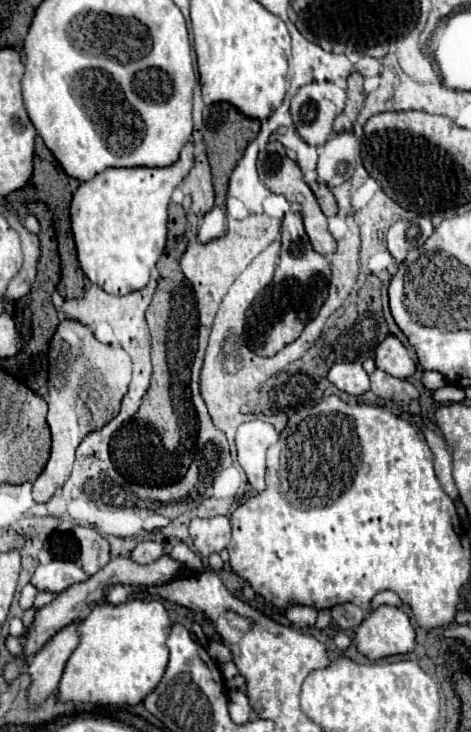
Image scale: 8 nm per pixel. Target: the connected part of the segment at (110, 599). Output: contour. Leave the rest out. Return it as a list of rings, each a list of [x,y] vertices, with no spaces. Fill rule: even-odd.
[[[111,585],[109,589],[107,589],[107,593],[105,593],[105,603],[109,603],[109,605],[121,605],[121,603],[125,603],[127,601],[127,597],[129,597],[129,587],[125,587],[125,585]]]

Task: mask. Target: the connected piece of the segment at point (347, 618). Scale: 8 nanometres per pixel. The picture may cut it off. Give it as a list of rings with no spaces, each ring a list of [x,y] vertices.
[[[343,603],[343,605],[335,605],[331,609],[333,621],[341,627],[341,629],[357,629],[361,625],[361,621],[365,619],[365,613],[353,605],[353,603]]]

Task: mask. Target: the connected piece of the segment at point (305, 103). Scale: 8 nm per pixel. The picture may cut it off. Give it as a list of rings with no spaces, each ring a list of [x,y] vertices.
[[[313,81],[297,91],[291,99],[291,117],[307,145],[319,147],[327,141],[335,117],[345,107],[345,99],[345,91],[329,81]]]

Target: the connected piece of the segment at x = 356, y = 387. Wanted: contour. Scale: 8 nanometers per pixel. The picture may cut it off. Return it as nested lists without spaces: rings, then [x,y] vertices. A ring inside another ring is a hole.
[[[335,363],[327,379],[349,395],[363,395],[369,391],[369,375],[363,371],[361,363]]]

